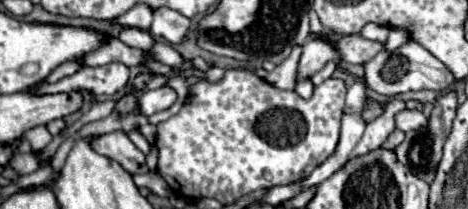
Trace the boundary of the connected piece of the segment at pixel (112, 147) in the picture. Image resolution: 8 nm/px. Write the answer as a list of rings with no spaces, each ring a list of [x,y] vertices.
[[[118,130],[118,132],[110,132],[110,134],[92,136],[90,146],[98,154],[102,154],[102,156],[106,156],[110,160],[116,160],[130,174],[148,172],[146,156],[142,156],[142,152],[138,152],[138,148],[134,148],[134,144],[126,136],[126,132]]]

